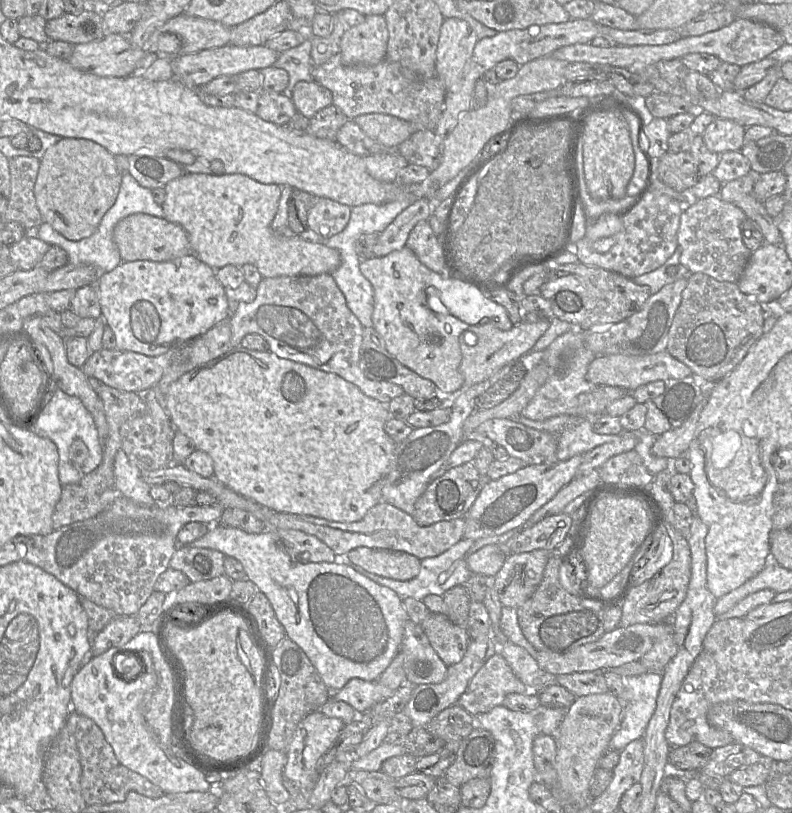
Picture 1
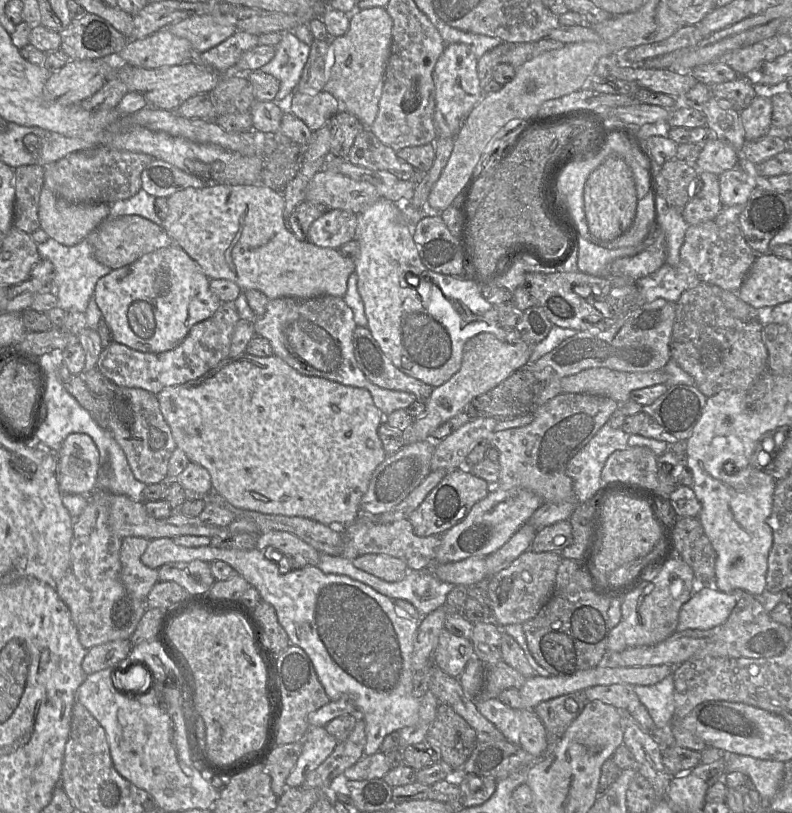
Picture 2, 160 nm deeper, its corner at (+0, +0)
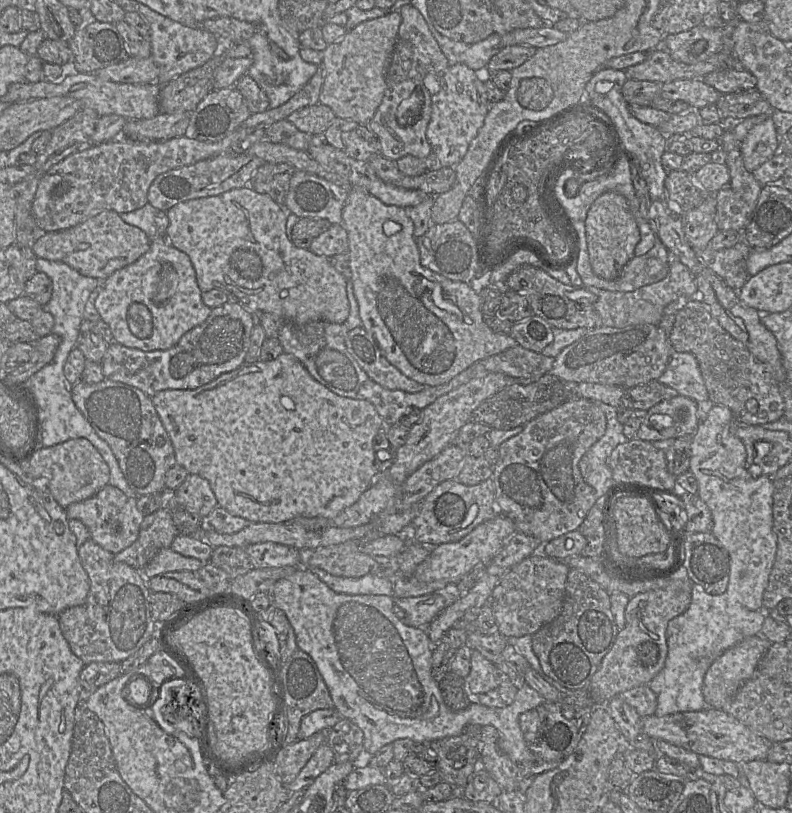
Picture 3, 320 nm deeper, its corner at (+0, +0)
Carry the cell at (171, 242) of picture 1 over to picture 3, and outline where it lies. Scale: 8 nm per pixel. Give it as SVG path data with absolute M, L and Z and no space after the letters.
M104 210L70 228L38 233L32 244L36 258L63 262L80 274L106 280L115 271L132 264L145 254L152 239L140 228L123 221L114 210Z

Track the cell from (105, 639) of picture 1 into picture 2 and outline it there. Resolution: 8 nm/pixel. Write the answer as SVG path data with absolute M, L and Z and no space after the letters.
M119 639L88 649L82 661L85 675L112 668L128 657L132 644L130 639Z

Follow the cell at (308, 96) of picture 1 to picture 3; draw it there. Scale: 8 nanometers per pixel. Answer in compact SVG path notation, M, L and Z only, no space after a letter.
M317 103L293 112L286 119L303 133L322 136L334 118L335 114L328 106Z

